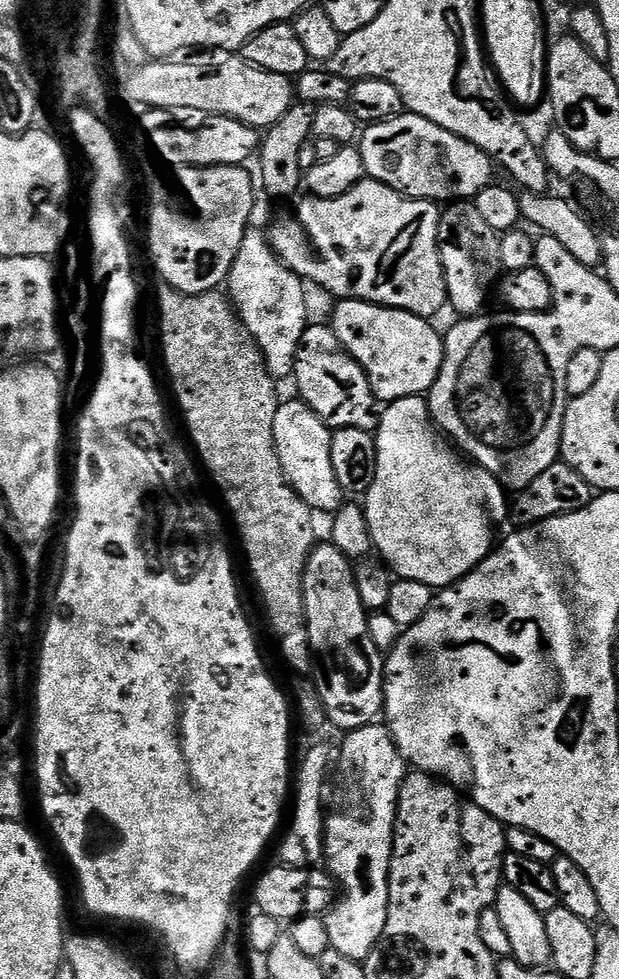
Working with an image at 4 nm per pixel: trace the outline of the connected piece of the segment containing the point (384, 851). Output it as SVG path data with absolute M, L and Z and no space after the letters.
M383 723L367 724L347 733L344 749L338 752L338 764L346 779L352 783L352 792L360 796L345 812L336 812L324 821L324 860L327 871L336 881L342 895L326 916L328 943L346 958L367 961L367 956L381 943L388 917L388 875L392 869L392 832L396 828L396 799L406 775L406 761L396 747L391 732Z

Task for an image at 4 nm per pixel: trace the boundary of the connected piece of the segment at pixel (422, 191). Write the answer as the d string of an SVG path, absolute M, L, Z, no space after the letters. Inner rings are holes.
M405 114L395 116L392 120L381 120L367 125L364 137L358 140L362 154L364 171L371 179L390 186L395 192L409 196L412 200L430 200L433 202L468 202L478 195L483 188L493 183L492 169L494 163L481 148L466 142L450 130L442 130L424 116Z

